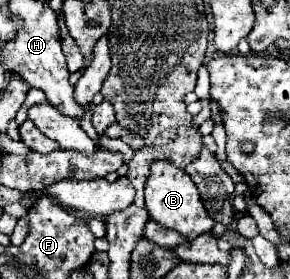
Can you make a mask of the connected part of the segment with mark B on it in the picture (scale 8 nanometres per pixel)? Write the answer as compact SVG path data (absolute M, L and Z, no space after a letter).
M154 161L150 165L150 175L146 179L144 189L146 189L146 209L150 213L150 219L154 219L162 227L178 231L188 241L192 241L198 235L208 233L212 229L214 219L204 209L196 185L184 173L184 169L178 169L168 161Z

